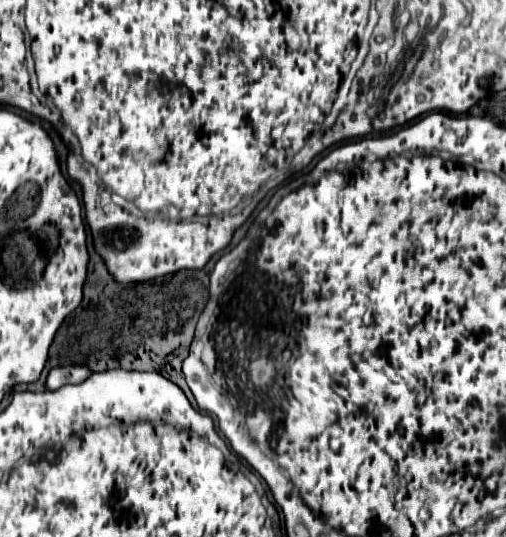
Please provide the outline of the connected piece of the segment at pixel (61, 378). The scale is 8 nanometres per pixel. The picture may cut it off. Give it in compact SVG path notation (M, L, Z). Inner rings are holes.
M60 366L60 368L50 370L48 380L46 380L46 388L56 390L56 388L66 386L66 384L80 384L90 374L92 374L92 370L88 366Z

